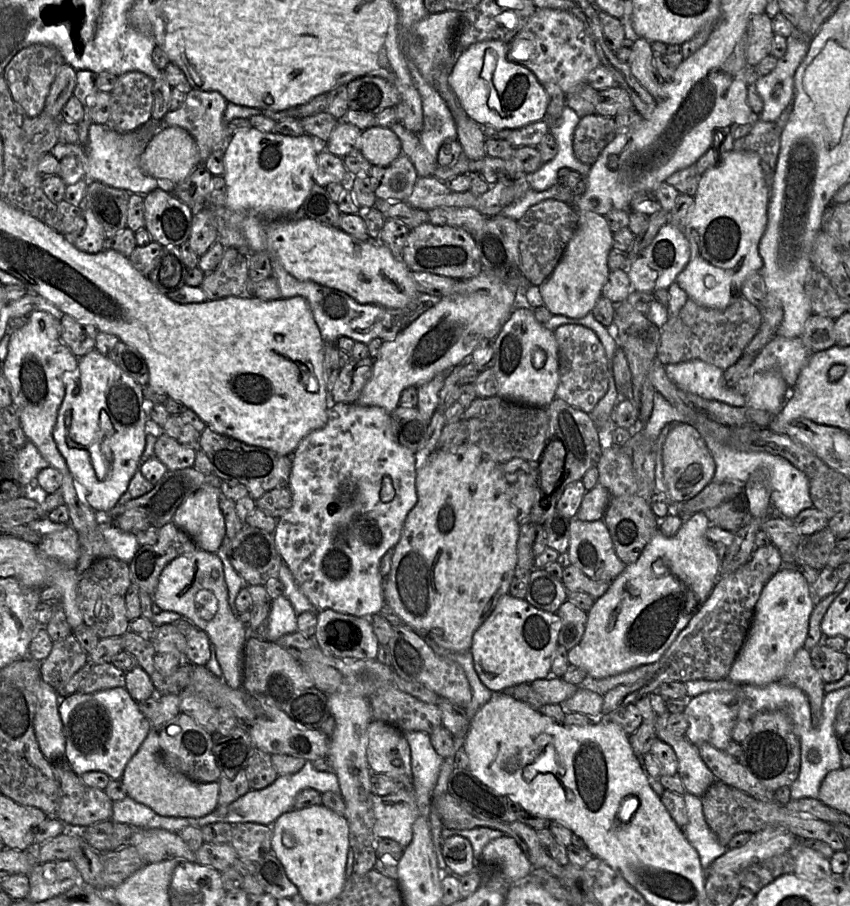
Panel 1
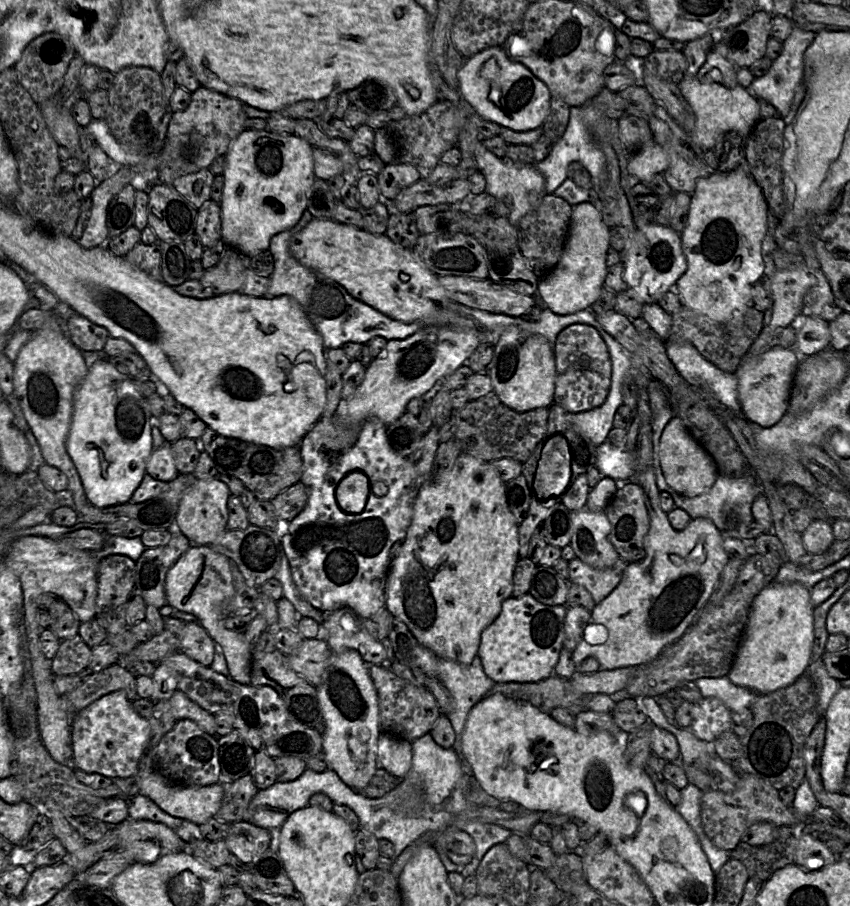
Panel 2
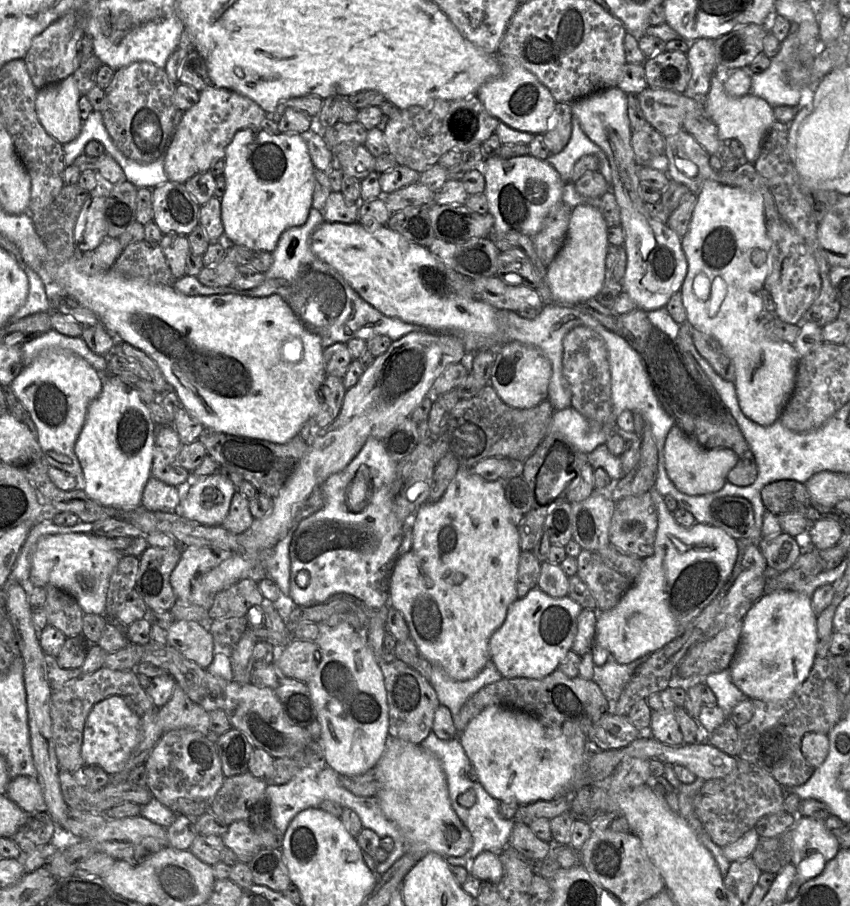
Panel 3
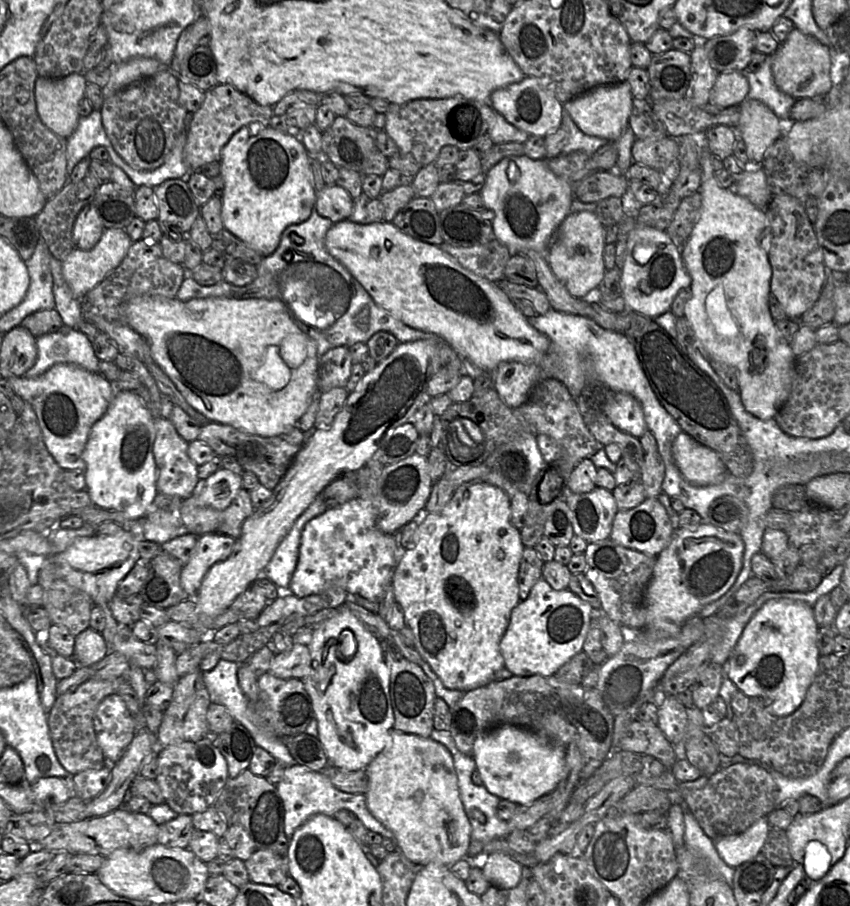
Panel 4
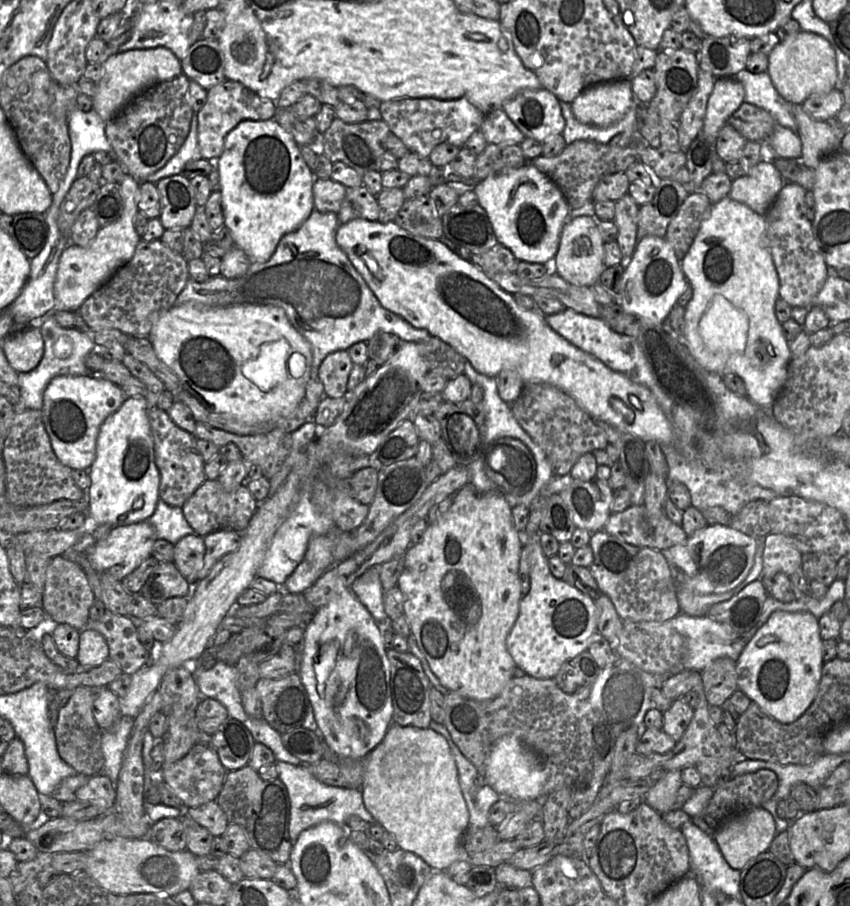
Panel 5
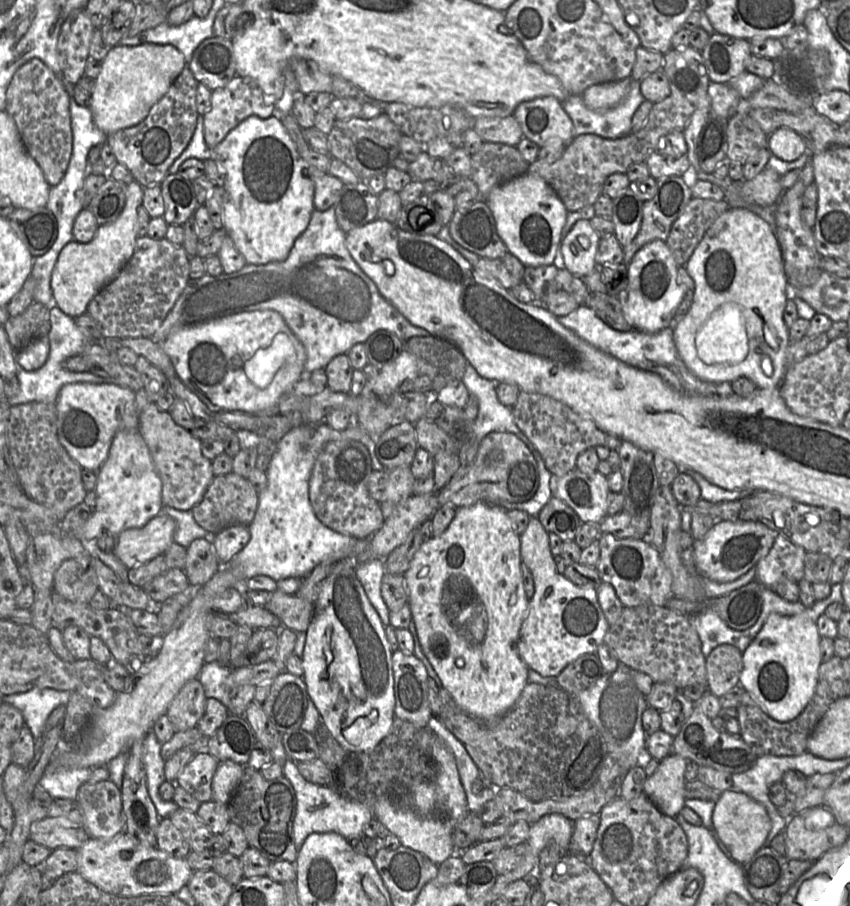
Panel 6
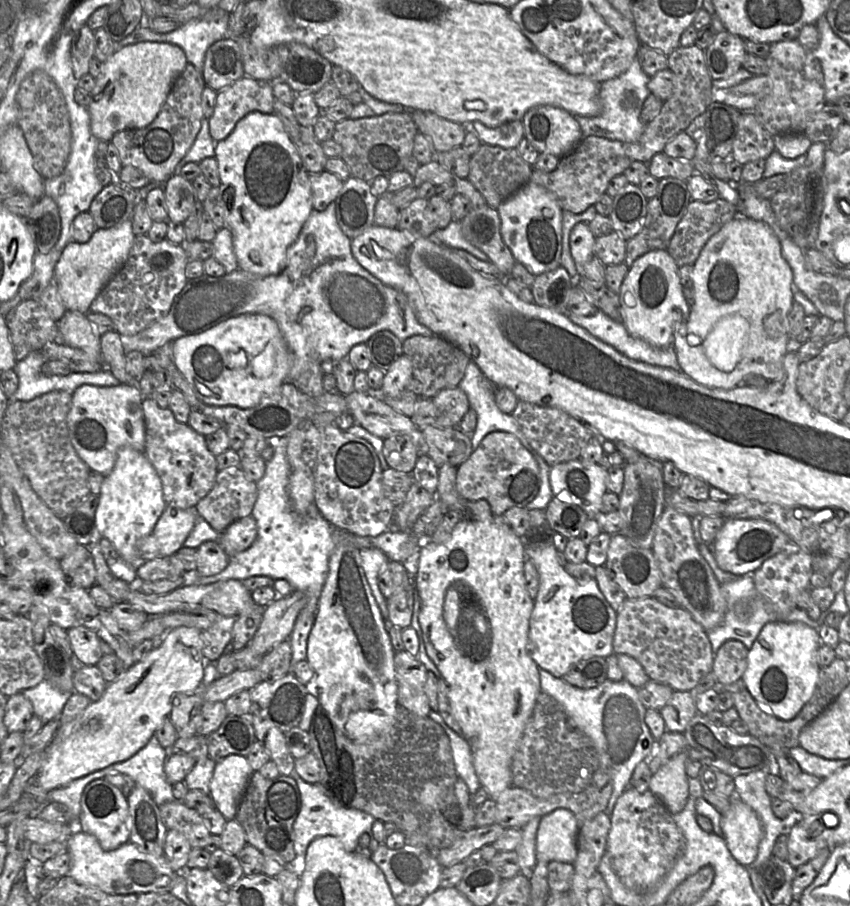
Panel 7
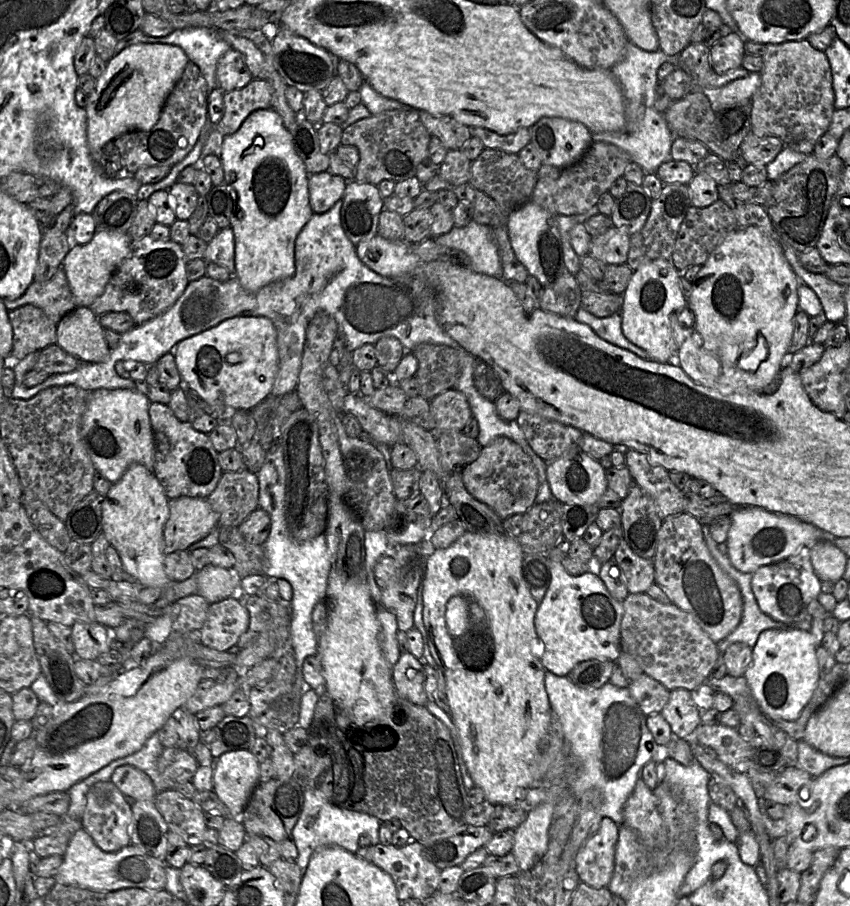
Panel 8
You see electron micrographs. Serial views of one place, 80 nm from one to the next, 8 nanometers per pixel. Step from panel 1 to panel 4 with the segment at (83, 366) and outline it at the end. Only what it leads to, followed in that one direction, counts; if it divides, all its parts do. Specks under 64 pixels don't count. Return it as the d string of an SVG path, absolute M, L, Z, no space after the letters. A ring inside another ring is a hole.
M117 390L105 414L92 426L83 451L86 491L94 505L122 512L128 519L149 513L158 493L154 440L154 419L141 398L133 391Z

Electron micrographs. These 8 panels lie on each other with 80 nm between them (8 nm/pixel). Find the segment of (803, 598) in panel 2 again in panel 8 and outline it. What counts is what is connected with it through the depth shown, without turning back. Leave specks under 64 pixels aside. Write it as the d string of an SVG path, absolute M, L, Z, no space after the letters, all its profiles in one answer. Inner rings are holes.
M801 629L762 631L744 677L758 706L770 719L796 720L811 700L819 681L817 646L812 632Z

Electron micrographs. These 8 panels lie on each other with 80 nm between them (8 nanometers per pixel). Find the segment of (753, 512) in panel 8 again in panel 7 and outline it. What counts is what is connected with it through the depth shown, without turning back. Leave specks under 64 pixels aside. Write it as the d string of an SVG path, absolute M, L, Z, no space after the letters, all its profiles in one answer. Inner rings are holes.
M726 519L713 542L712 551L718 566L735 575L754 573L765 560L780 552L790 542L786 534L762 519Z

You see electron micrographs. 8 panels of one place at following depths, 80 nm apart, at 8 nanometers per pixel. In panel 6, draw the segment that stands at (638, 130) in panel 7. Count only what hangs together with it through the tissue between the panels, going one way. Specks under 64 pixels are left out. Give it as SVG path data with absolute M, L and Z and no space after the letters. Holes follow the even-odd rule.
M631 80L630 91L615 107L604 111L589 109L582 95L570 95L561 105L573 122L573 138L595 134L606 139L618 139L631 133L632 118L645 101L640 80Z

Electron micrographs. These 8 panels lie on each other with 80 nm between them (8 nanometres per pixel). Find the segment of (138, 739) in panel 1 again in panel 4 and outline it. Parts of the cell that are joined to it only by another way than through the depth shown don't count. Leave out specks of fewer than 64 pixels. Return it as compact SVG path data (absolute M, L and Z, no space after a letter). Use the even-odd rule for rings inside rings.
M118 694L105 697L93 718L99 747L106 762L115 764L122 757L137 733L137 721Z

